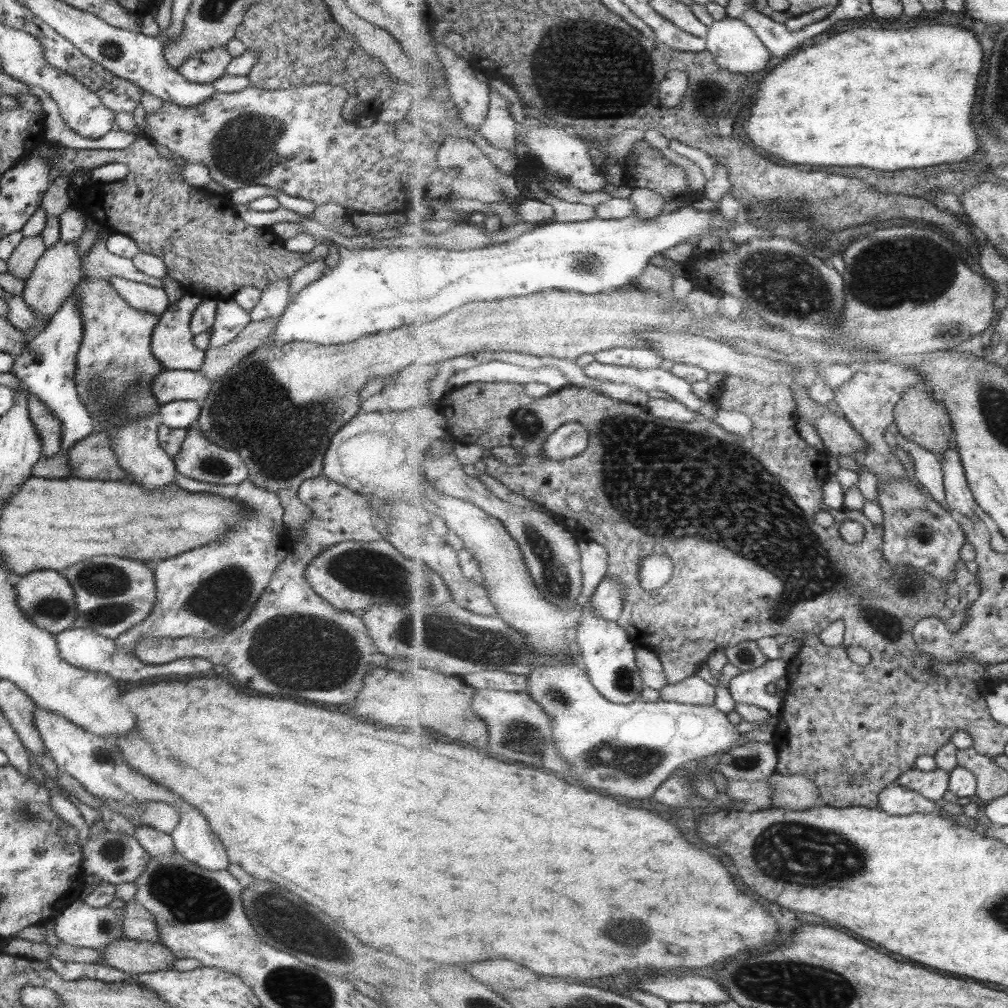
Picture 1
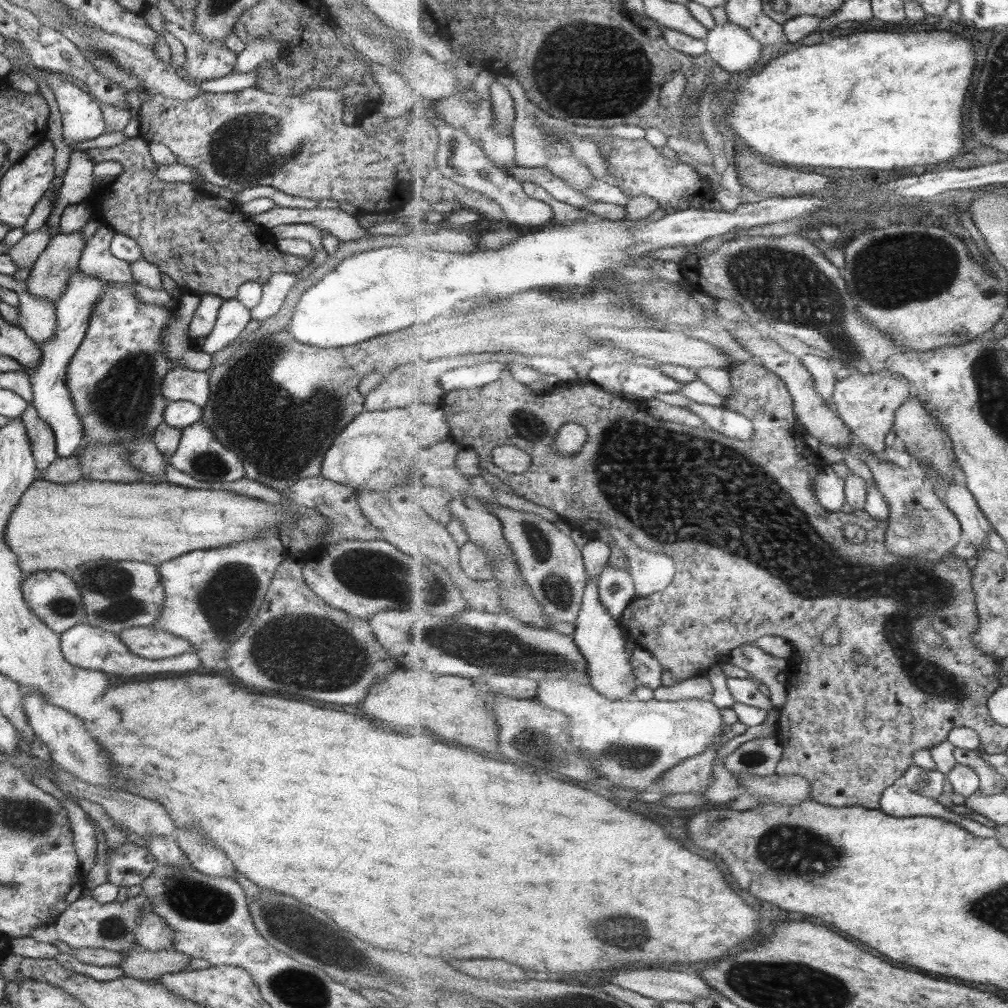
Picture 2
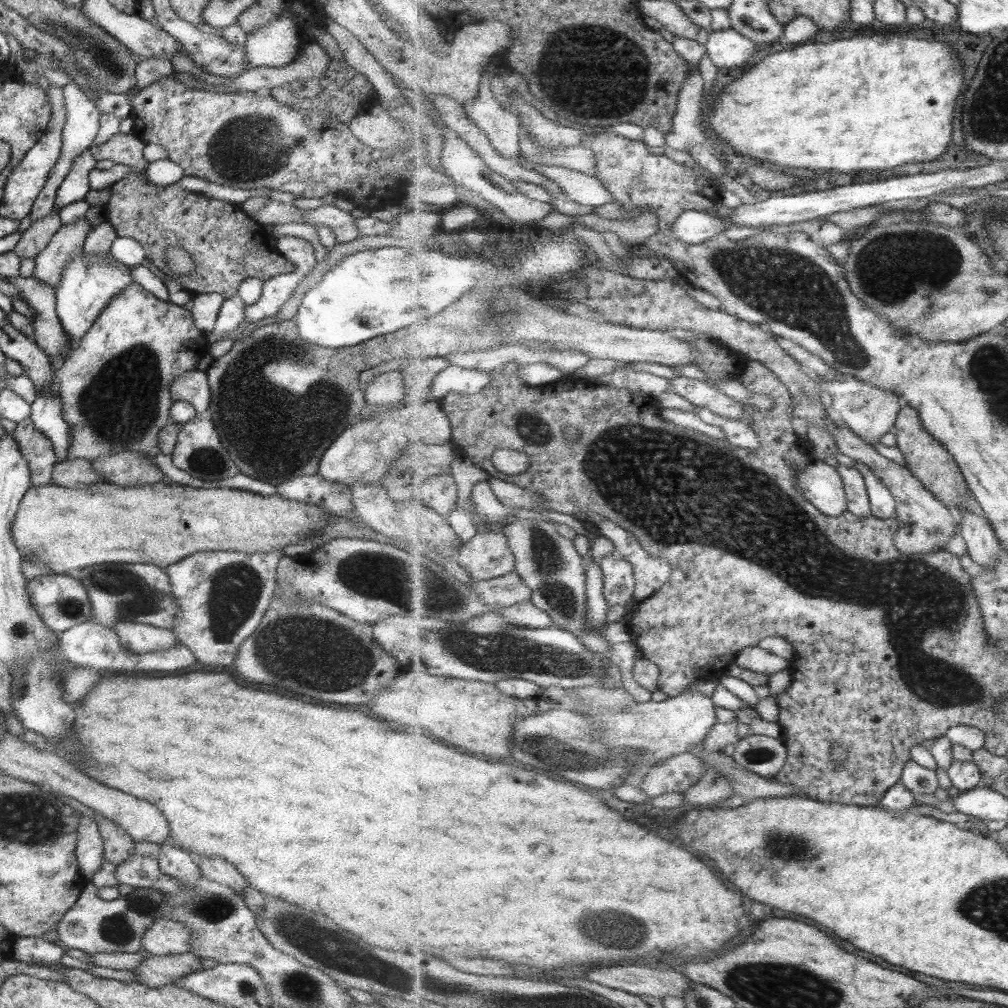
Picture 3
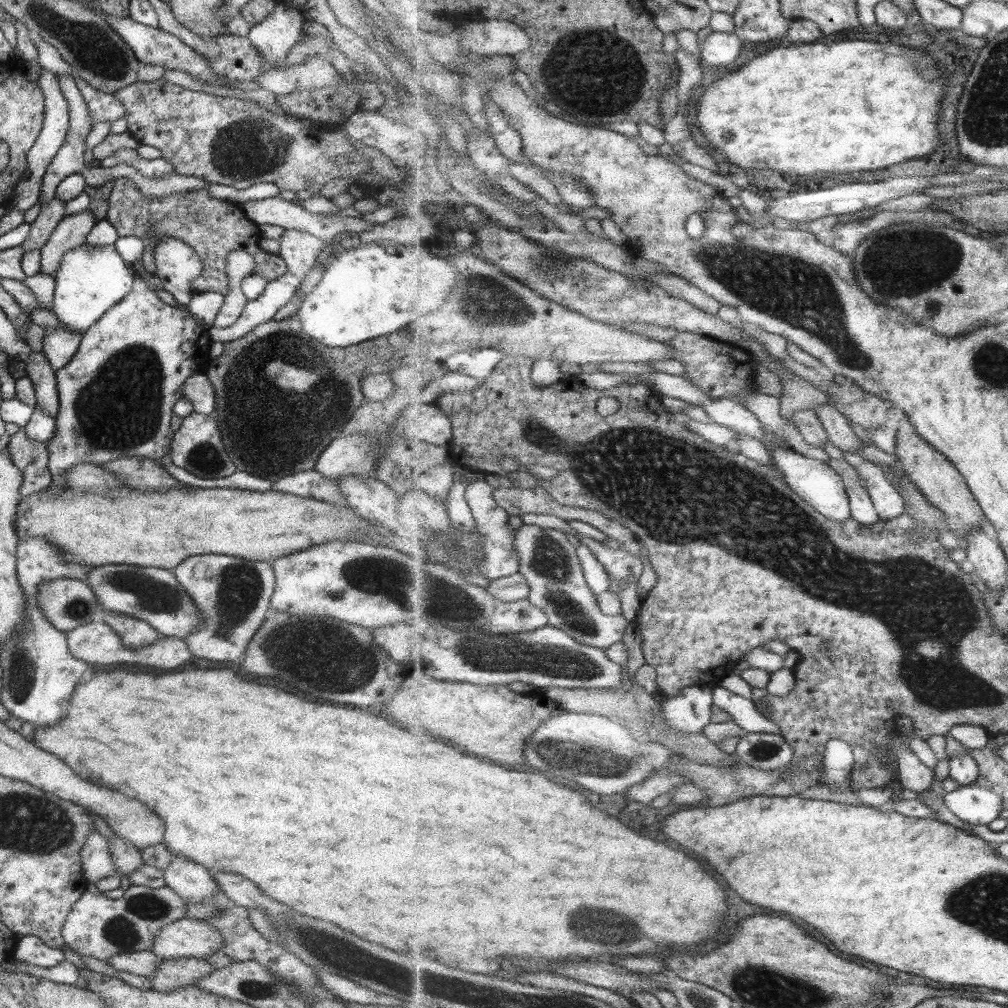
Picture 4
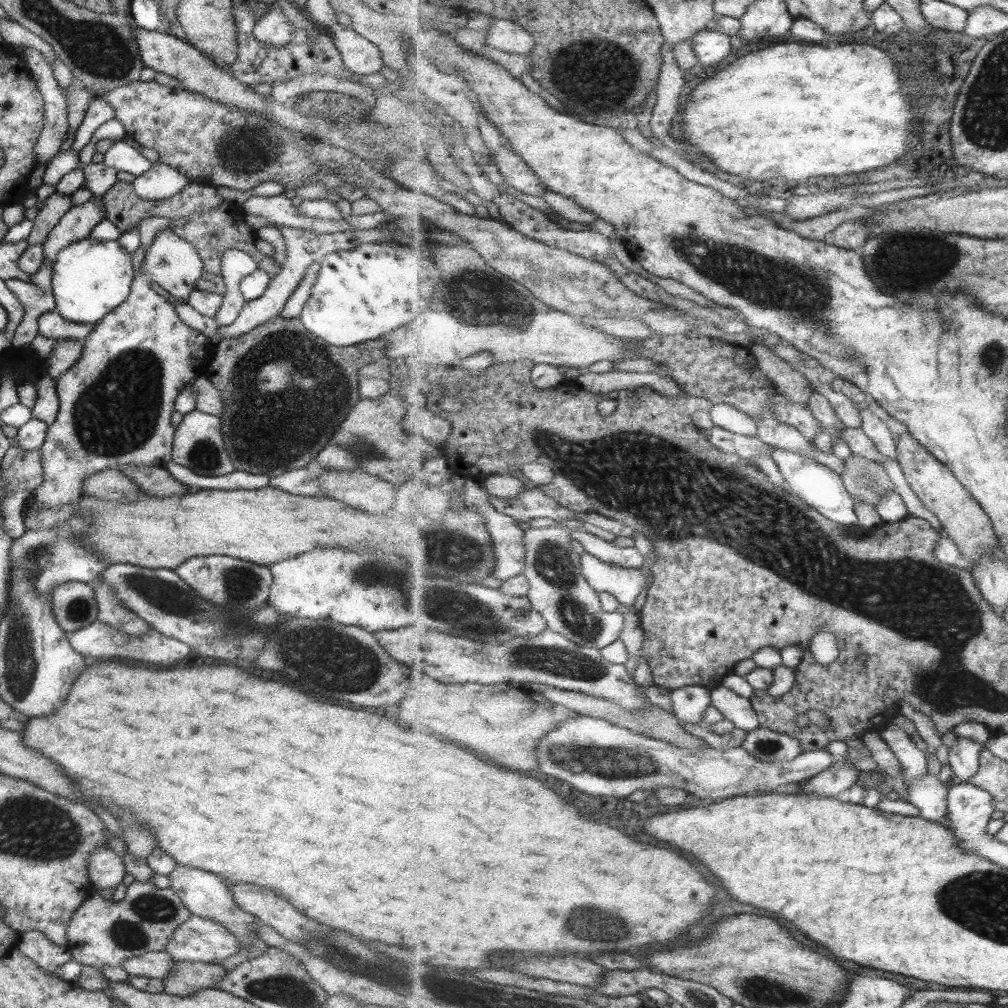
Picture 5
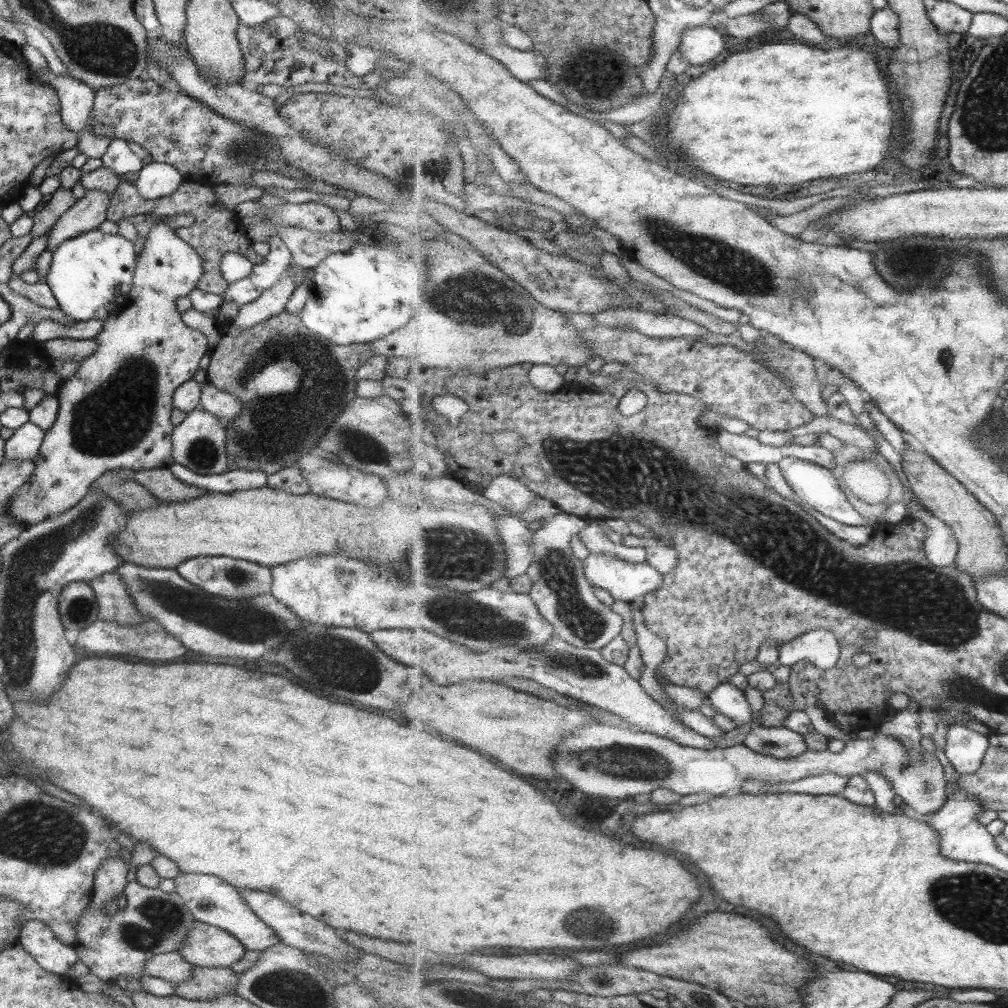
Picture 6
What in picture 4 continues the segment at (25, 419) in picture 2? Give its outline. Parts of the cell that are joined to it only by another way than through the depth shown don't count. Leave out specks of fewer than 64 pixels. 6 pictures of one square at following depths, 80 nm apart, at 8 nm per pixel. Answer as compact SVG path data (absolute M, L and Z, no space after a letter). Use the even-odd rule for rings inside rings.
M20 428L15 434L10 435L6 451L11 464L20 472L18 500L44 490L50 483L49 469L46 467L46 442L29 440Z

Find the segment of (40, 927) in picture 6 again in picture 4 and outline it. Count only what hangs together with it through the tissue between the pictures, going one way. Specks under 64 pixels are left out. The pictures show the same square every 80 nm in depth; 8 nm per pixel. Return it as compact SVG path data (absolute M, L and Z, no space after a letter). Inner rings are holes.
M35 935L17 936L13 958L17 962L39 966L41 968L51 968L60 962L65 961L60 949L53 949L47 946Z

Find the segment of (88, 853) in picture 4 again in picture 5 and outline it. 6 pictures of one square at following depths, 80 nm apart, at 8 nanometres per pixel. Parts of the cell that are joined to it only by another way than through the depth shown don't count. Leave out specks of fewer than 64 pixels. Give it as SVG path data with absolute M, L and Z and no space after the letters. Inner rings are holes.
M102 844L90 852L88 877L94 892L99 893L105 888L116 888L125 873L123 861L107 845Z

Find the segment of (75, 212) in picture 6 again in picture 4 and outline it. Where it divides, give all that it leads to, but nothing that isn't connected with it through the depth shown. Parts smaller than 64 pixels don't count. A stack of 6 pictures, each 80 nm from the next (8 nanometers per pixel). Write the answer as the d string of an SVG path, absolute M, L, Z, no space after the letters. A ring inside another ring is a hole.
M89 209L64 215L40 248L40 271L54 278L60 258L68 250L81 246L95 223Z

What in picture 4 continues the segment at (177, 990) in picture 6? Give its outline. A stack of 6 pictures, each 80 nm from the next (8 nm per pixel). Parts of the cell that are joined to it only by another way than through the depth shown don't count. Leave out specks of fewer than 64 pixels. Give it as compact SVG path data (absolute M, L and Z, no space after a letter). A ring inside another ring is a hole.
M172 958L162 960L148 979L153 990L171 992L184 986L193 986L200 978L209 976L214 970L205 958Z

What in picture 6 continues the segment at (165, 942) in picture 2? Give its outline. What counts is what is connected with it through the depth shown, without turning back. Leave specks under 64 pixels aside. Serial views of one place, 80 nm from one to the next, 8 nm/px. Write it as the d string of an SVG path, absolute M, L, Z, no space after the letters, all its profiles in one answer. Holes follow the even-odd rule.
M193 920L182 947L175 951L192 966L230 968L246 948L228 932Z

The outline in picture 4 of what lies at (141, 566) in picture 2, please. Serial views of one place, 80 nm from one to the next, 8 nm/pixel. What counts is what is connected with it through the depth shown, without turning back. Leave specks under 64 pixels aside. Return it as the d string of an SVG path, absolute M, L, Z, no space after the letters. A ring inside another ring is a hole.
M107 564L93 567L85 575L86 578L83 582L90 586L89 590L93 592L93 596L95 596L95 600L97 600L97 604L101 610L145 621L163 637L183 639L199 623L200 612L198 608L191 602L191 598L183 592L182 586L177 582L171 571L158 567Z

